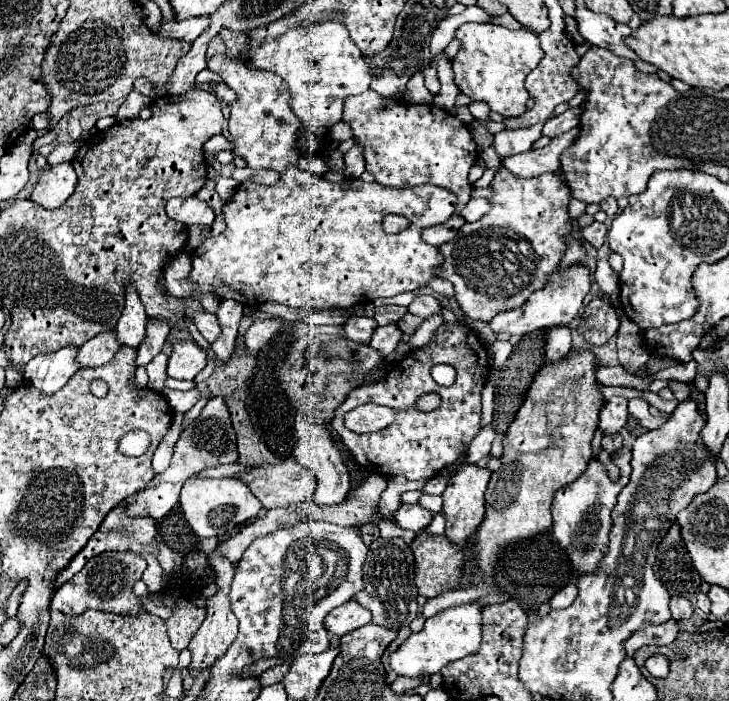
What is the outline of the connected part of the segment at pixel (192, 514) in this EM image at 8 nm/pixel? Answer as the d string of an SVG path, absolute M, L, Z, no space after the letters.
M189 477L181 489L179 505L183 509L183 517L199 539L207 537L225 537L229 531L239 527L241 523L253 519L263 509L261 501L243 485L239 479L199 479Z

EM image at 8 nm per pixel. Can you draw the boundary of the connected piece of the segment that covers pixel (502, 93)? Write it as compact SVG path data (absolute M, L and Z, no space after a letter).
M463 23L455 31L461 49L451 61L455 71L455 85L461 93L469 95L473 101L485 101L491 111L507 117L519 117L527 111L529 93L525 89L525 77L543 59L543 49L535 33L511 31L489 23Z

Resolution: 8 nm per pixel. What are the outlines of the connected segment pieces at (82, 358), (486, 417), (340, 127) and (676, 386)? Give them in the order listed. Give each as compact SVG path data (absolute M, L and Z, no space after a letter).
M103 331L99 335L95 335L93 339L89 339L81 349L79 349L79 357L77 361L83 367L99 367L105 365L117 351L119 351L121 343L115 339L115 331Z
M486 383L482 390L482 414L481 427L485 427L493 421L495 407L495 387L491 383Z
M339 121L335 127L331 127L331 135L337 139L337 141L345 141L345 139L351 139L353 133L351 133L351 127L347 127L347 123Z
M676 380L669 381L669 388L672 390L675 398L678 401L684 401L686 398L691 397L692 391L688 384Z

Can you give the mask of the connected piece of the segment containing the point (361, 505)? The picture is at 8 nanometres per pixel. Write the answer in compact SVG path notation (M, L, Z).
M369 475L361 481L361 485L349 493L347 501L339 503L339 507L315 507L315 503L305 505L305 517L329 521L337 525L365 525L367 521L375 521L379 511L381 493L387 489L387 479L381 475Z

